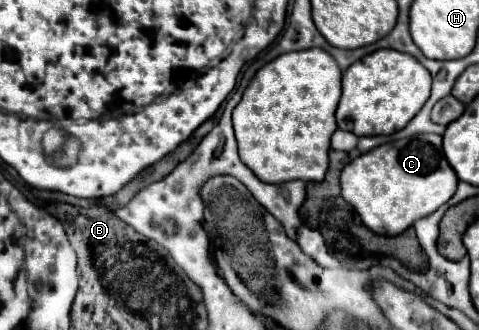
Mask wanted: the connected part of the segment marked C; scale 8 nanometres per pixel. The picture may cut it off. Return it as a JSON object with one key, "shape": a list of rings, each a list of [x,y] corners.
{"shape":[[[419,134],[407,140],[381,144],[355,160],[341,174],[341,196],[355,208],[363,224],[375,234],[397,236],[415,220],[433,214],[457,188],[457,174],[451,170],[439,134]]]}

